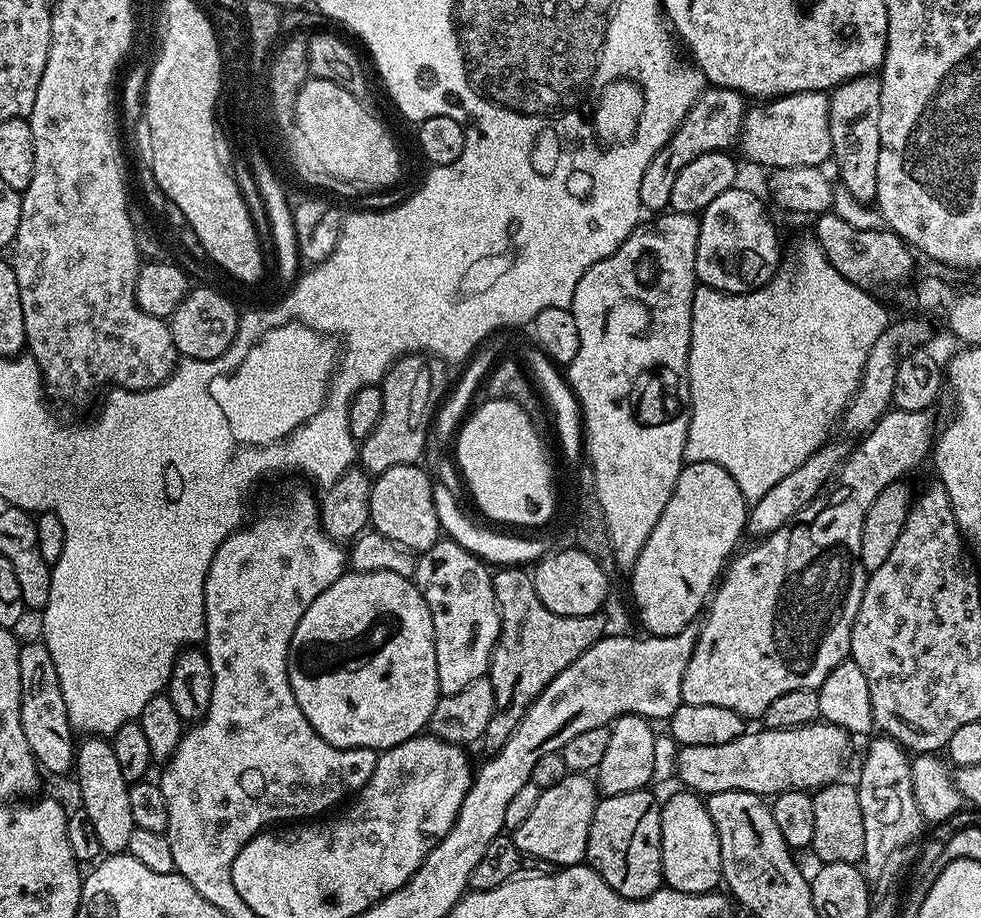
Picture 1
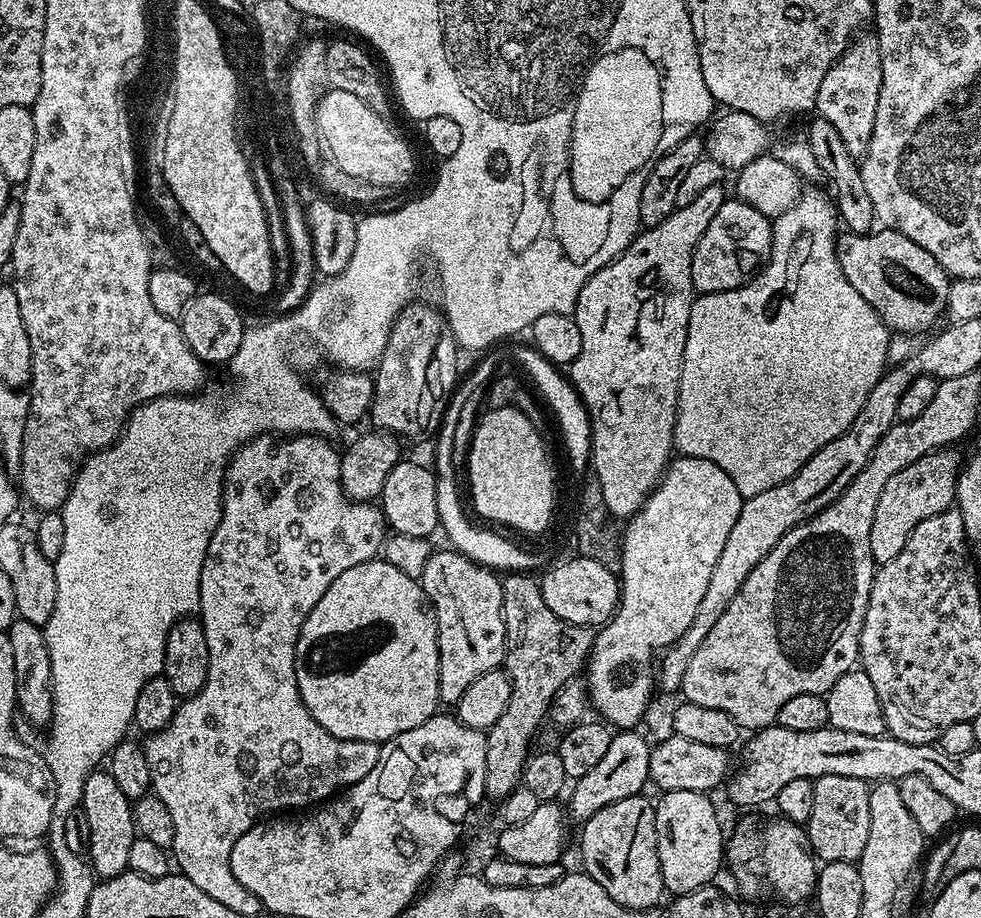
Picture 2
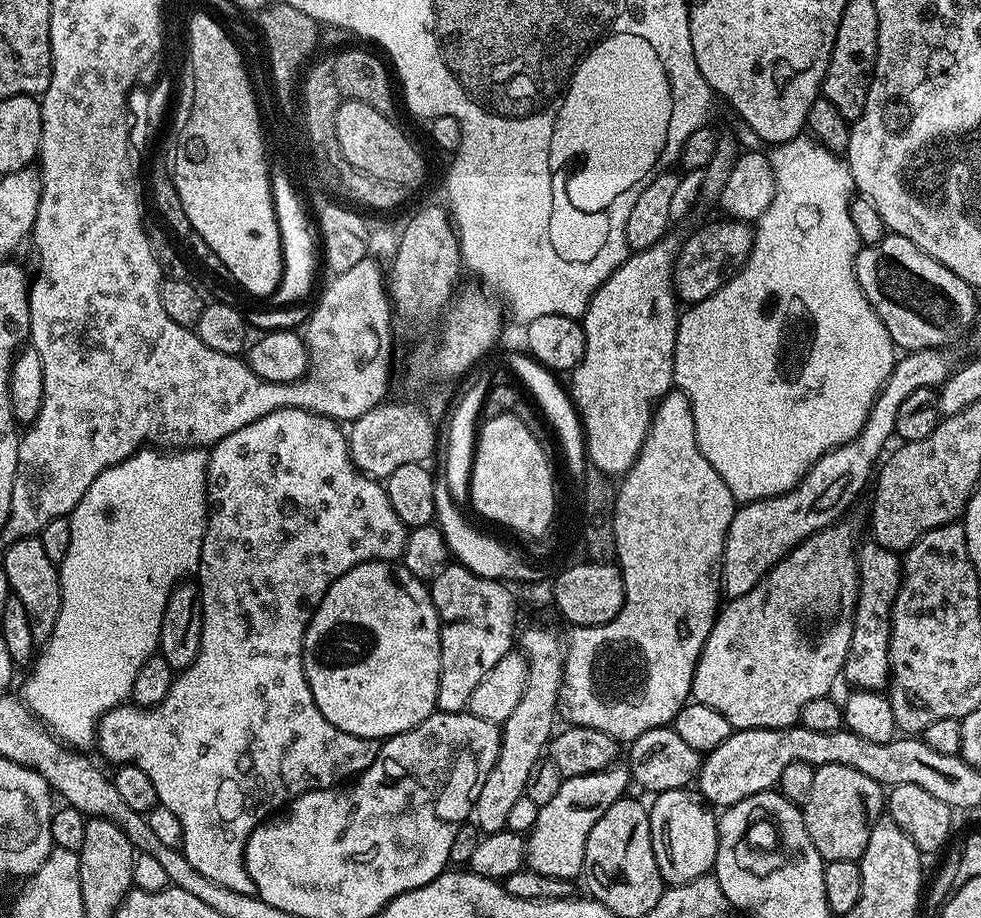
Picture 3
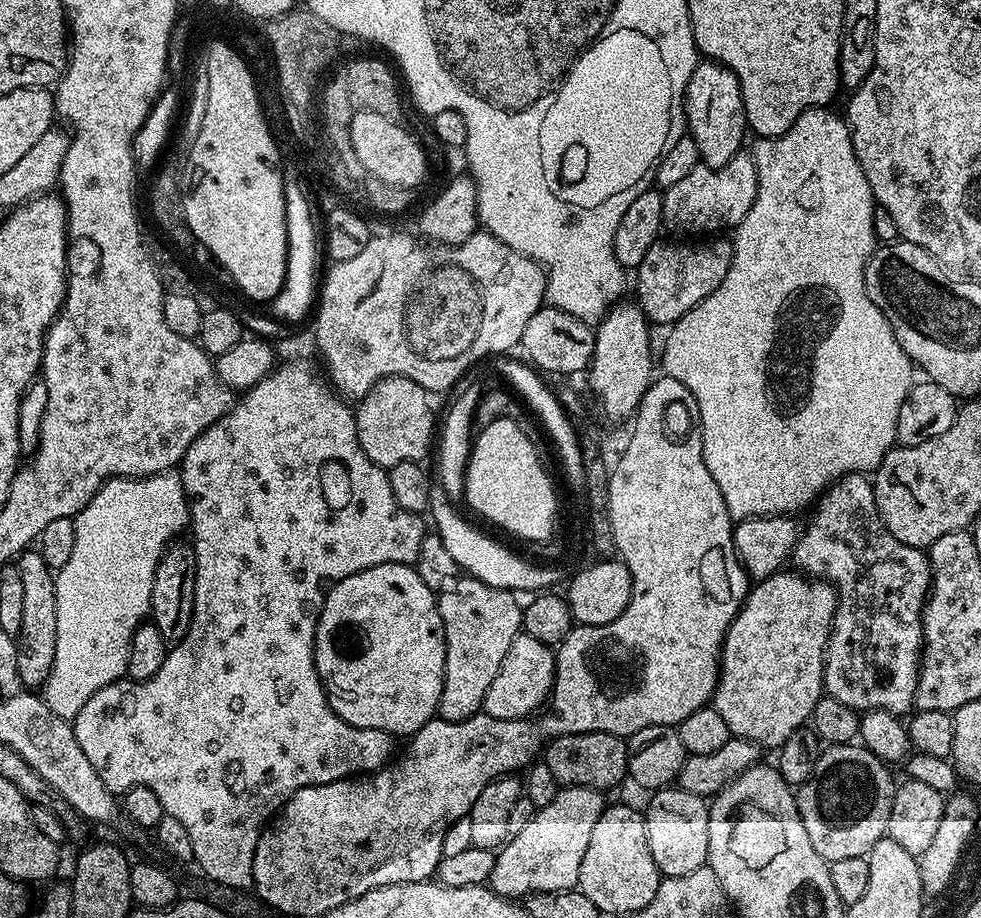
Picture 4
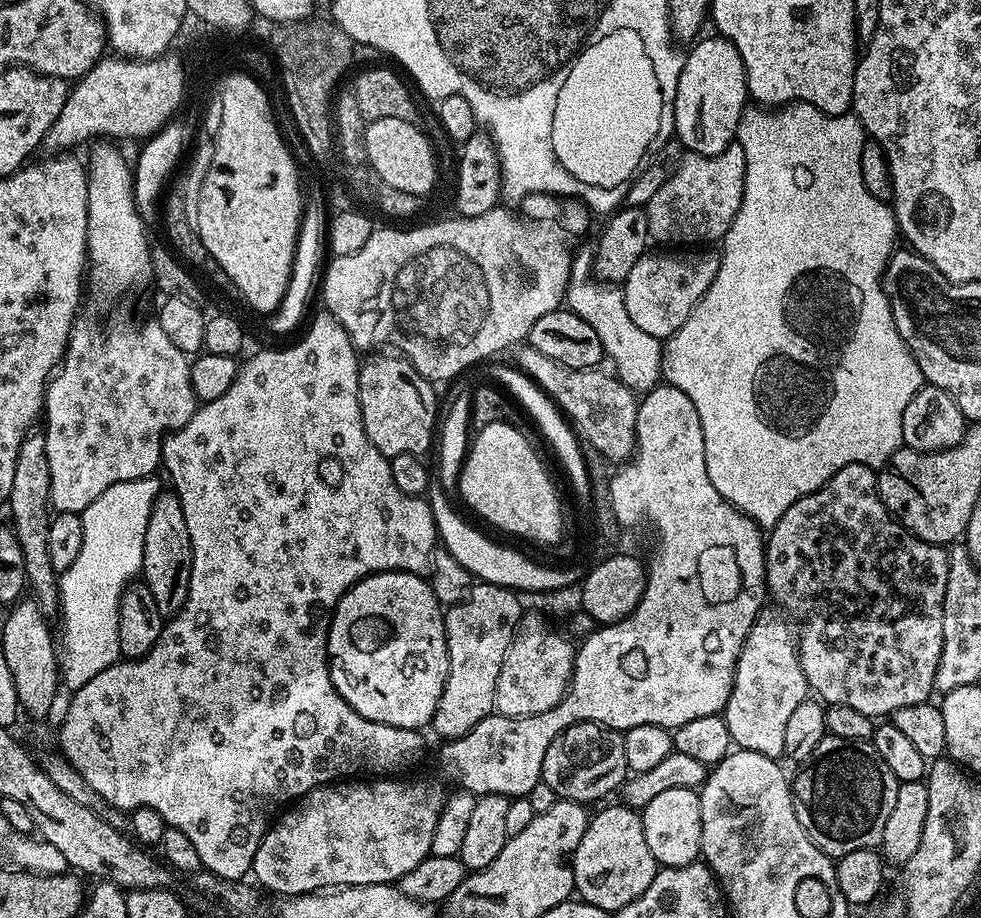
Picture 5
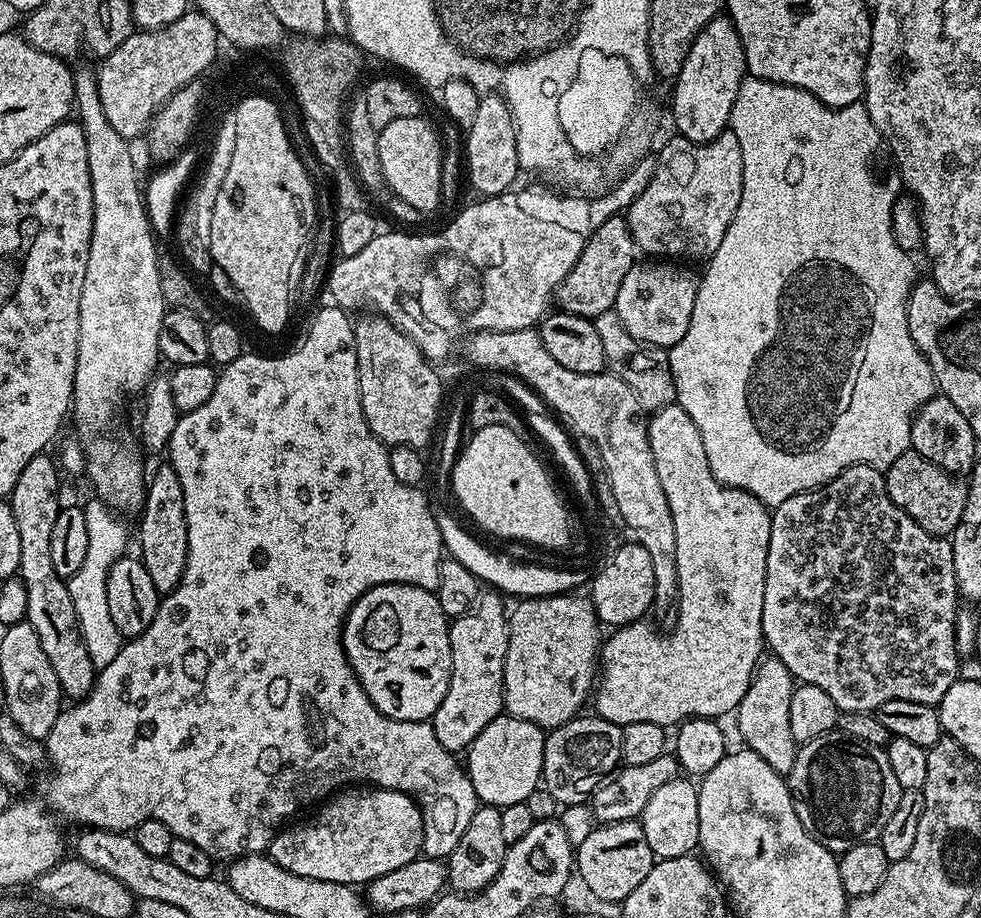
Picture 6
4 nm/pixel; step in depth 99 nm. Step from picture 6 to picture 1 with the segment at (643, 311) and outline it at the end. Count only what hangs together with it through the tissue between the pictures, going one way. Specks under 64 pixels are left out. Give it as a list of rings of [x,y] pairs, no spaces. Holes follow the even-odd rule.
[[[735,186],[714,198],[698,216],[700,233],[698,234],[698,254],[696,255],[696,279],[705,289],[720,294],[739,294],[753,292],[763,284],[769,284],[782,263],[780,240],[776,237],[776,228],[768,221],[768,208],[748,188]]]

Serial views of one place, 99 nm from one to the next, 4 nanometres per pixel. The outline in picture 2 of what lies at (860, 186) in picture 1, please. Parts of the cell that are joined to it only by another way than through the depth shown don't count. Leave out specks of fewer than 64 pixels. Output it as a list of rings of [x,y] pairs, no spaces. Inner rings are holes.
[[[861,30],[852,38],[848,49],[840,55],[826,70],[826,78],[822,78],[822,86],[818,86],[815,111],[822,119],[830,122],[838,130],[842,142],[846,144],[846,150],[855,158],[862,158],[870,146],[870,134],[874,134],[874,110],[878,110],[878,93],[882,90],[882,54],[880,43],[875,31]]]

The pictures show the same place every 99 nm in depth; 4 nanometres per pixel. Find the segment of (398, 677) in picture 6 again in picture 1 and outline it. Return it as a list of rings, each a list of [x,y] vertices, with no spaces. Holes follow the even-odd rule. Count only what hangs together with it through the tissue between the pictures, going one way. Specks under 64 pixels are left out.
[[[345,571],[302,614],[288,647],[288,677],[306,722],[334,746],[383,750],[421,735],[441,697],[434,622],[426,598],[402,574]]]

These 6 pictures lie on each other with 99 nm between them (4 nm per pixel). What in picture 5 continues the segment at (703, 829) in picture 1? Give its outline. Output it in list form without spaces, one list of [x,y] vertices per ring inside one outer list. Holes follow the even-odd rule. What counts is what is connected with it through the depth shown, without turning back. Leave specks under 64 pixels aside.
[[[697,789],[662,790],[662,794],[658,794],[642,809],[640,821],[646,834],[646,846],[650,846],[650,854],[654,854],[657,865],[673,868],[695,864],[701,859],[702,810]]]

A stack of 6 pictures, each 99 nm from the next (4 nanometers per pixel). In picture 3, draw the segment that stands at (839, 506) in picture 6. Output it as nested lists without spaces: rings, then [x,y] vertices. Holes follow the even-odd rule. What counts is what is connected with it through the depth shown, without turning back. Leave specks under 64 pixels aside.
[[[875,542],[861,543],[858,548],[860,594],[856,597],[856,621],[843,679],[861,692],[884,692],[889,687],[892,666],[892,607],[902,581],[902,560],[897,553]]]

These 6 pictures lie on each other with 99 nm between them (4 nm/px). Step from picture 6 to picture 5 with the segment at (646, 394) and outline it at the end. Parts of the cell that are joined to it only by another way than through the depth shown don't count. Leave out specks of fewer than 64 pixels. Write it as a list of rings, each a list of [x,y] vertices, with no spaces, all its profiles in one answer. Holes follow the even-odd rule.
[[[577,251],[572,257],[572,277],[568,279],[566,297],[567,311],[578,314],[582,322],[588,323],[594,334],[598,334],[598,342],[602,342],[604,355],[616,369],[615,375],[636,394],[651,392],[662,380],[662,358],[664,346],[662,341],[654,338],[654,334],[645,334],[638,330],[626,314],[626,298],[623,287],[615,283],[601,282],[593,278],[593,253]]]

